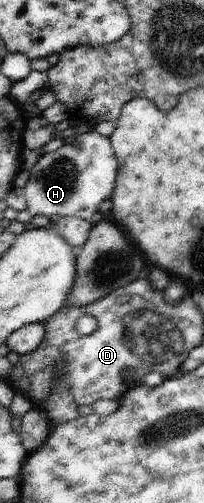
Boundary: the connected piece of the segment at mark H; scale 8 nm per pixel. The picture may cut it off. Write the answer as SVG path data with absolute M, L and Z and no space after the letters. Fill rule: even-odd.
M88 131L56 152L44 155L30 171L30 178L25 186L28 208L36 216L75 216L92 221L100 212L102 202L112 200L118 184L118 170L120 164L111 137Z

